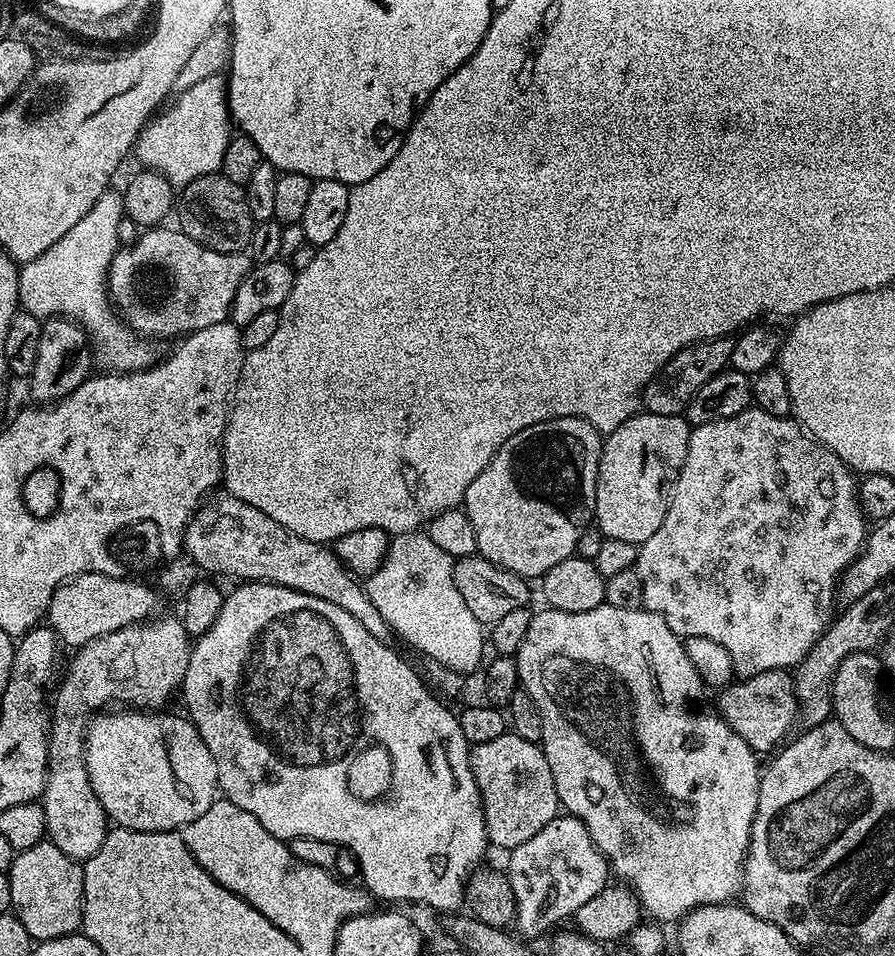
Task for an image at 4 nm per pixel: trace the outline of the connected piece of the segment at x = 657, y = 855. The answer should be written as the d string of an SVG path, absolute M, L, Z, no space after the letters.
M599 604L594 610L567 612L557 608L545 607L544 612L537 611L530 622L530 630L514 657L518 666L518 678L523 691L534 698L542 714L542 747L546 762L550 762L550 774L554 774L554 790L558 790L563 811L569 816L576 816L588 827L596 849L608 860L608 867L617 881L623 882L636 893L641 909L648 912L653 921L679 922L688 913L702 906L727 904L741 895L744 883L744 860L748 856L750 834L754 814L758 810L758 792L762 764L759 764L757 753L753 752L738 733L732 729L715 707L704 701L706 686L694 670L694 662L686 658L684 640L666 626L658 614L647 608L618 610L618 606Z

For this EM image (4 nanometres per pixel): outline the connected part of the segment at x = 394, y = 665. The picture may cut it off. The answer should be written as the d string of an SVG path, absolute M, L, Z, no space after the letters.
M240 582L235 586L237 588L232 593L229 591L225 595L222 610L218 610L218 618L214 618L214 626L210 626L206 635L195 637L182 685L184 704L188 707L187 719L192 721L198 734L202 734L206 750L214 754L214 762L218 766L219 791L223 799L254 814L254 818L258 818L258 822L262 822L270 834L282 841L305 836L350 849L360 864L363 887L377 901L405 900L408 904L437 908L443 914L455 913L459 909L456 907L465 903L468 877L483 861L480 859L484 851L490 848L482 798L470 770L470 746L462 734L459 715L455 711L451 712L439 700L441 697L430 691L422 676L420 681L419 674L391 648L391 643L371 636L356 619L346 614L346 610L322 598L284 588L281 584Z

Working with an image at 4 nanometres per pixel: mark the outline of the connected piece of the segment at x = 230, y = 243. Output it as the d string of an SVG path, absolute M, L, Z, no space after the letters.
M222 174L199 176L194 182L183 185L178 196L179 231L184 232L194 242L219 252L244 252L251 242L252 232L258 221L250 214L243 187Z

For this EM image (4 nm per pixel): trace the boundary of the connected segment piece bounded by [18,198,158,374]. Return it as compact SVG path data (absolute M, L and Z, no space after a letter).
M102 198L71 230L66 230L46 254L38 254L20 268L18 278L19 307L41 318L63 317L75 320L88 334L93 345L101 344L106 351L98 360L109 364L113 373L141 372L157 363L158 355L151 339L137 336L118 315L108 294L108 271L116 257L120 239L118 226L122 219L119 207L112 208L108 198Z

